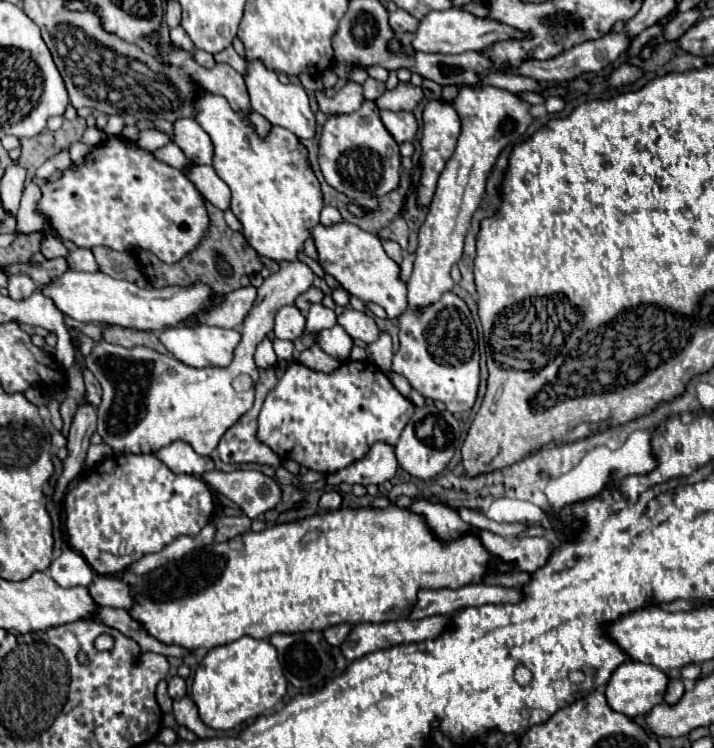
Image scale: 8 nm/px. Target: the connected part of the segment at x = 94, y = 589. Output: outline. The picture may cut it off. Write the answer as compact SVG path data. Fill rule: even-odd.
M98 575L88 589L100 607L132 609L132 605L134 605L134 599L130 595L130 585L118 577Z

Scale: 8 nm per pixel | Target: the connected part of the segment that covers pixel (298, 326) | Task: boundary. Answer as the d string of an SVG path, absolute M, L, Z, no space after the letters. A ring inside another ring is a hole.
M286 305L278 311L276 315L276 325L274 325L274 335L278 339L290 339L294 341L304 333L306 327L306 317L296 305Z

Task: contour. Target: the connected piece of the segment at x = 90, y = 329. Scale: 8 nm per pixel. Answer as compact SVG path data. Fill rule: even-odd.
M64 317L64 323L66 323L68 327L74 327L74 329L78 329L78 331L82 331L84 335L88 335L88 337L92 337L92 339L100 339L100 337L102 337L100 327L94 325L94 323L78 323L78 321L72 321L72 317Z

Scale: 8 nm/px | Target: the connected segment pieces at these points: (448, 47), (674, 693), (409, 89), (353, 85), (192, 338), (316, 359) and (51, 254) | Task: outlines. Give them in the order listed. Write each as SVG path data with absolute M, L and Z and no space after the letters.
M452 7L448 11L432 11L424 19L420 19L418 29L412 39L412 49L422 51L422 53L464 53L464 51L482 51L484 47L508 39L508 37L522 37L520 31L484 19L484 17L474 17L468 11L462 11L460 7Z
M668 671L668 677L672 677L672 681L668 681L668 693L664 695L664 701L670 703L670 705L674 705L682 697L682 693L684 693L684 683L682 683L680 677L676 677L670 671Z
M400 81L394 89L386 89L378 99L376 105L378 109L388 109L388 111L414 111L416 105L424 99L422 87L414 87L410 81L404 83Z
M348 81L334 97L326 97L324 93L318 93L318 105L324 113L352 113L356 109L360 109L362 101L364 101L364 93L362 93L362 85L356 81Z
M198 325L196 329L190 327L174 327L166 329L160 335L160 341L166 345L166 349L182 363L190 367L228 367L234 357L234 349L240 343L242 335L234 329L222 329L222 327L210 327L210 325Z
M318 345L302 351L300 357L298 357L298 361L300 361L302 365L306 365L308 369L320 371L320 373L332 373L332 371L336 371L336 369L342 365L340 359L328 357L328 353L324 353Z
M44 231L44 239L42 239L42 249L40 251L42 251L42 255L46 259L56 259L56 257L64 255L64 245L58 239L54 239L48 231Z

